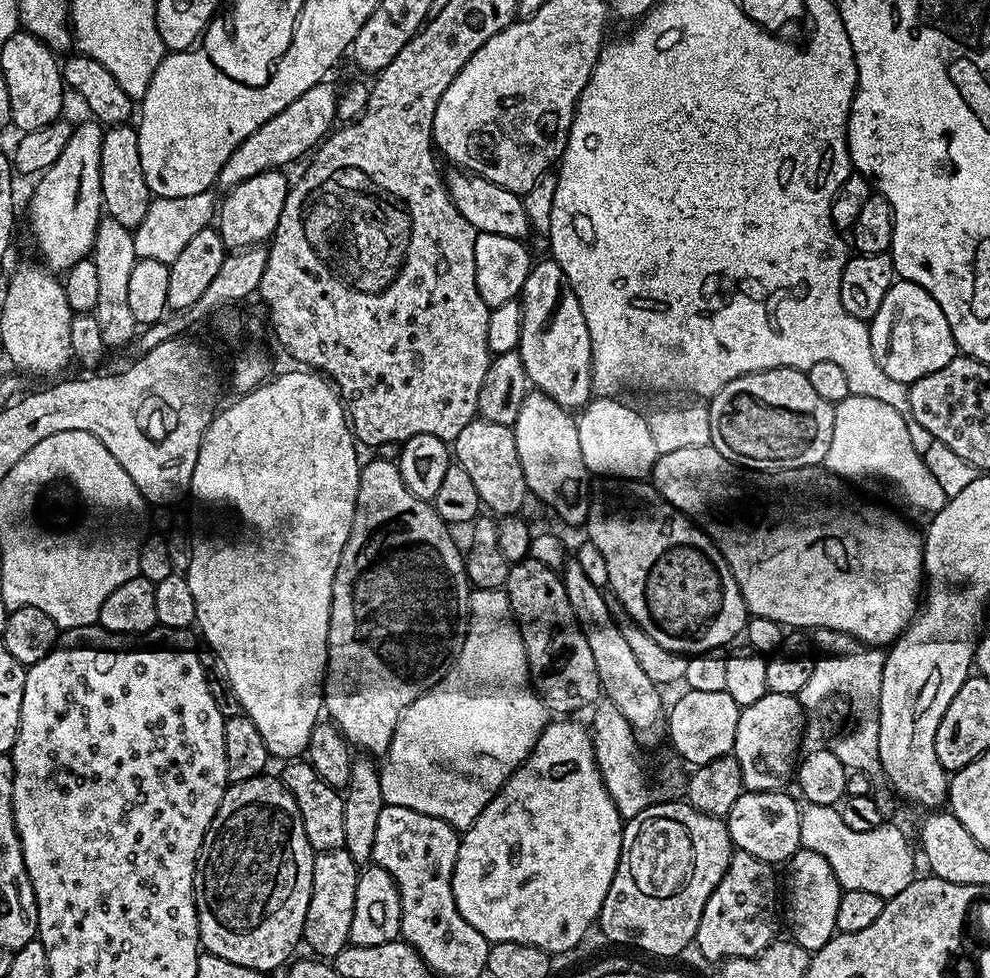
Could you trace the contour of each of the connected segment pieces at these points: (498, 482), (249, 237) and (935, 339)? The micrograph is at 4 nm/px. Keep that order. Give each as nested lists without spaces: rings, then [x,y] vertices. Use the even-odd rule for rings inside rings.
[[[475,419],[452,442],[455,461],[462,465],[478,489],[481,503],[493,515],[517,515],[528,498],[528,484],[518,458],[516,433],[513,427],[502,426],[489,420]]]
[[[280,170],[254,174],[254,178],[246,178],[244,182],[232,185],[223,193],[214,217],[214,227],[219,232],[225,249],[239,250],[255,248],[271,241],[276,233],[278,218],[282,218],[282,206],[288,197],[290,180]]]
[[[897,279],[886,290],[886,298],[882,298],[878,314],[872,316],[868,333],[881,370],[890,374],[894,382],[909,386],[918,378],[926,378],[926,374],[934,374],[934,370],[942,370],[958,354],[956,339],[950,334],[950,322],[946,322],[942,306],[934,302],[925,288],[909,280]]]

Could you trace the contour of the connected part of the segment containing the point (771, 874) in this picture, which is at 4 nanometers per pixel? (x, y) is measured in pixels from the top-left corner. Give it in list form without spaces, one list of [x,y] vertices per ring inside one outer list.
[[[733,851],[730,858],[730,866],[726,866],[726,874],[722,874],[722,882],[718,882],[718,886],[714,886],[714,894],[710,894],[710,898],[706,898],[706,910],[702,910],[702,918],[698,922],[698,930],[696,931],[696,939],[694,941],[694,948],[697,948],[702,955],[708,960],[717,960],[723,962],[726,960],[733,960],[734,958],[750,958],[751,956],[759,956],[762,950],[766,950],[772,945],[773,940],[777,939],[778,932],[776,932],[776,923],[781,923],[782,912],[776,909],[776,872],[777,869],[773,865],[760,858],[754,857],[752,854],[741,851]]]

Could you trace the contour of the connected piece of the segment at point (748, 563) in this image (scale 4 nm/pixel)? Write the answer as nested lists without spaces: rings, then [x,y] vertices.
[[[711,444],[704,446],[687,447],[684,450],[675,450],[670,453],[662,453],[657,455],[656,465],[652,471],[650,480],[654,485],[657,492],[663,496],[667,504],[674,505],[679,512],[684,513],[685,516],[691,518],[699,527],[703,528],[712,540],[718,545],[720,551],[724,554],[724,560],[728,564],[728,568],[734,574],[734,578],[738,582],[738,590],[742,594],[742,598],[746,602],[749,613],[752,616],[761,616],[762,618],[773,619],[774,622],[783,625],[785,629],[788,630],[804,630],[800,628],[812,628],[811,630],[819,630],[825,628],[831,632],[841,632],[847,636],[852,636],[856,640],[860,640],[863,644],[871,644],[873,646],[891,646],[896,643],[898,637],[905,632],[908,628],[909,622],[916,617],[918,611],[918,605],[922,600],[922,573],[924,570],[924,537],[919,531],[915,532],[906,521],[900,516],[895,516],[892,512],[887,512],[884,508],[859,508],[854,501],[848,500],[844,501],[844,488],[845,485],[841,483],[837,477],[833,476],[831,472],[827,470],[821,470],[819,467],[815,468],[787,468],[785,472],[773,472],[771,474],[760,474],[755,478],[748,478],[752,480],[732,480],[728,481],[728,476],[734,474],[737,475],[738,469],[735,464],[729,464],[726,458],[722,458],[722,454],[718,454],[718,450],[714,450]]]

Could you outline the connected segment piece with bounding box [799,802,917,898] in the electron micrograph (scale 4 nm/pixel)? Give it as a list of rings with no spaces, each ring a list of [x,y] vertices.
[[[807,802],[801,803],[799,807],[800,847],[808,848],[830,862],[830,870],[834,870],[841,889],[870,890],[870,894],[887,898],[896,896],[912,884],[917,875],[916,860],[912,857],[912,848],[902,829],[885,822],[874,830],[850,830],[850,826],[842,822],[839,807]]]

